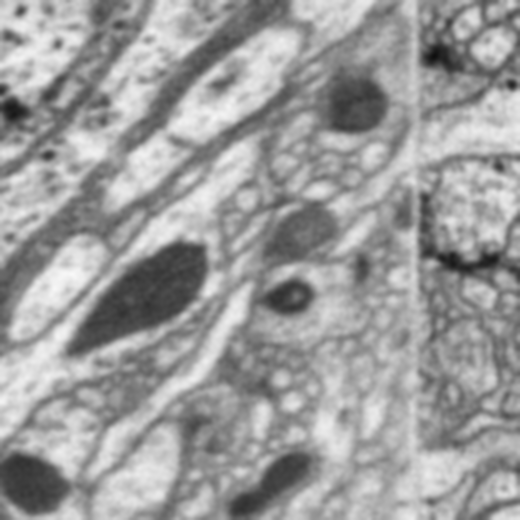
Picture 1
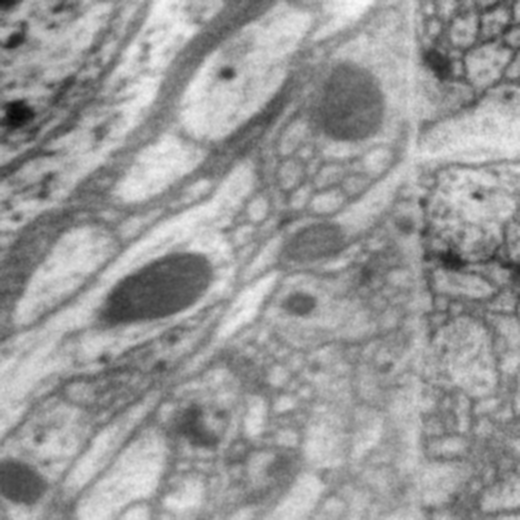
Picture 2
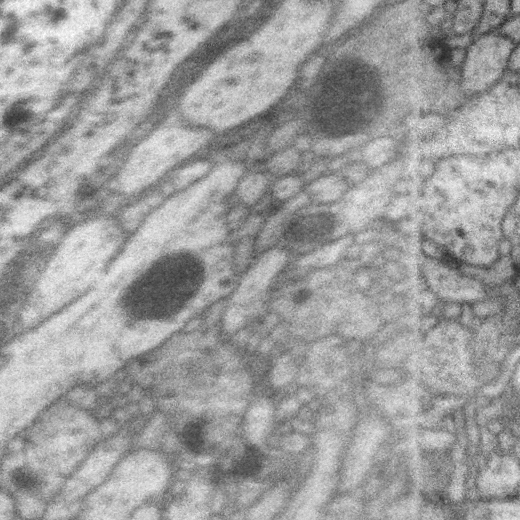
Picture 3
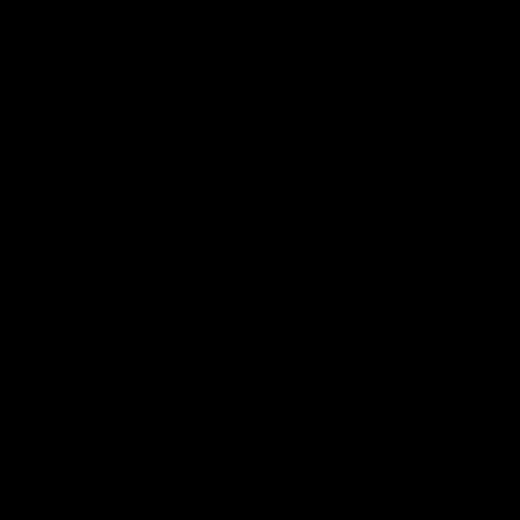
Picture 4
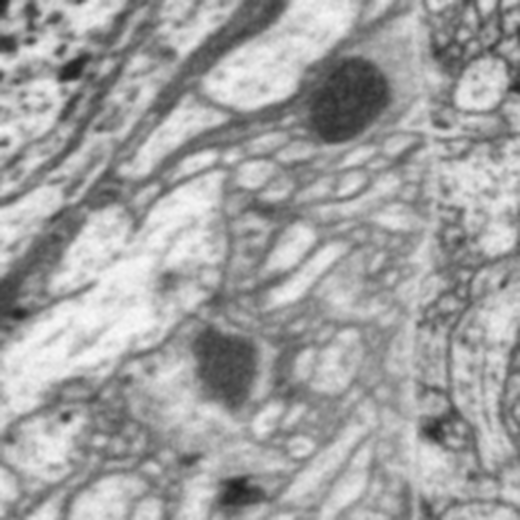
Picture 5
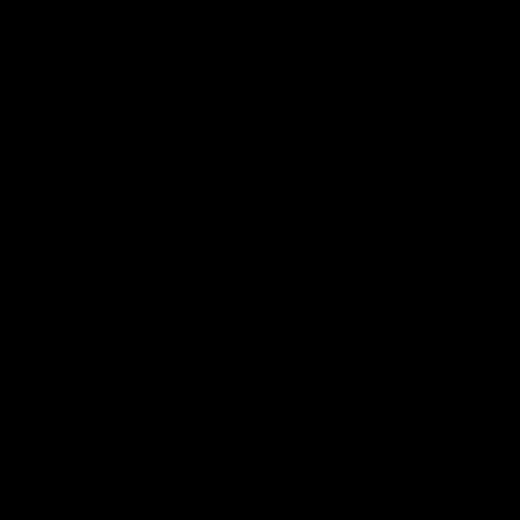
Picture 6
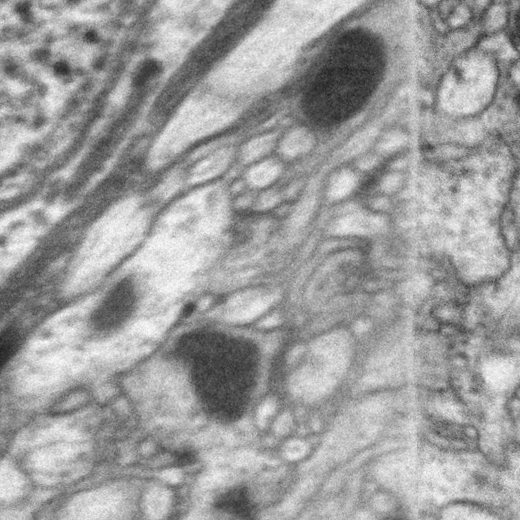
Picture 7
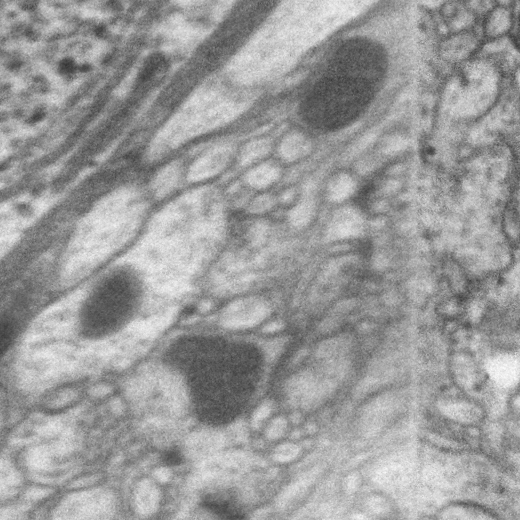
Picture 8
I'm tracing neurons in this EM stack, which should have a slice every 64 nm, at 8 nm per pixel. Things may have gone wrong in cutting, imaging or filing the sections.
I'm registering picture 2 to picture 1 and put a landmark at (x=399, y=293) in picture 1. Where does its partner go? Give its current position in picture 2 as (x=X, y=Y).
(x=402, y=295)

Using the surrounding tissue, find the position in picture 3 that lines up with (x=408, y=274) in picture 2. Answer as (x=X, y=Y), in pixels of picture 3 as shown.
(x=406, y=272)

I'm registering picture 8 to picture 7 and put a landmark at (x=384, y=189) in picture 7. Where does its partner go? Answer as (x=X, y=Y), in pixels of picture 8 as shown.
(x=383, y=193)

